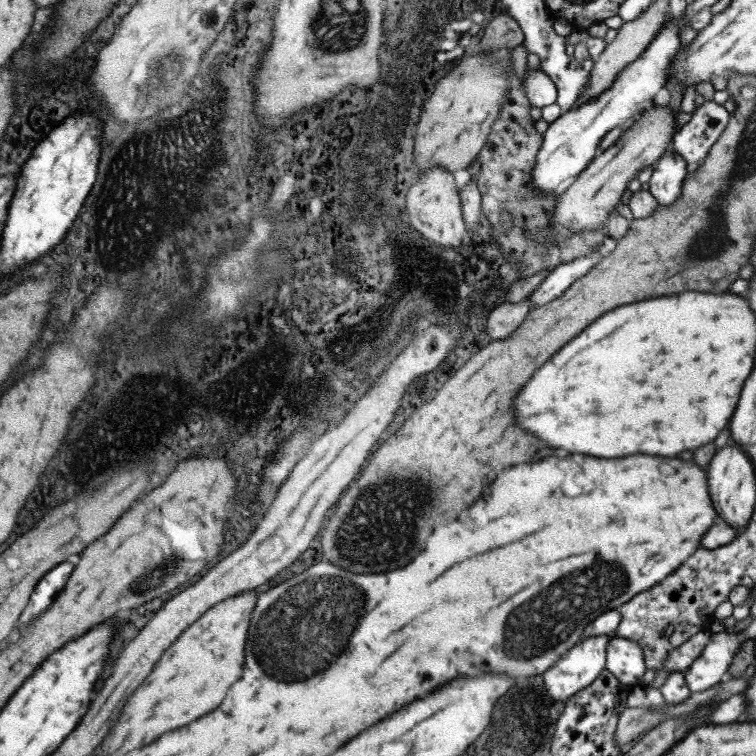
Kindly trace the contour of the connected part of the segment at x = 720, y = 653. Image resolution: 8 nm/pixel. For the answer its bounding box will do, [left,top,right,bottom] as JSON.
[683,628,747,692]

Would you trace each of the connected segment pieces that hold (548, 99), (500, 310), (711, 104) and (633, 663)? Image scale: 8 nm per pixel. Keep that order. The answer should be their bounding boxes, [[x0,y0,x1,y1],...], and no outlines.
[[522,69,556,108],[486,300,532,342],[670,100,729,173],[604,636,646,685]]

